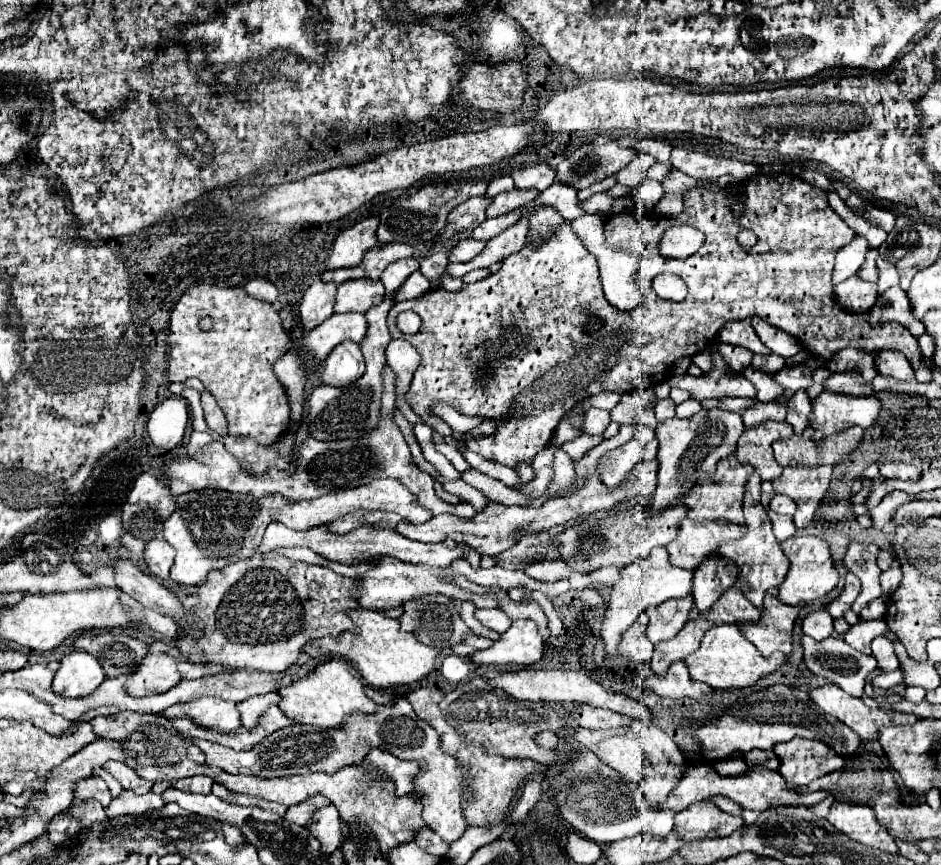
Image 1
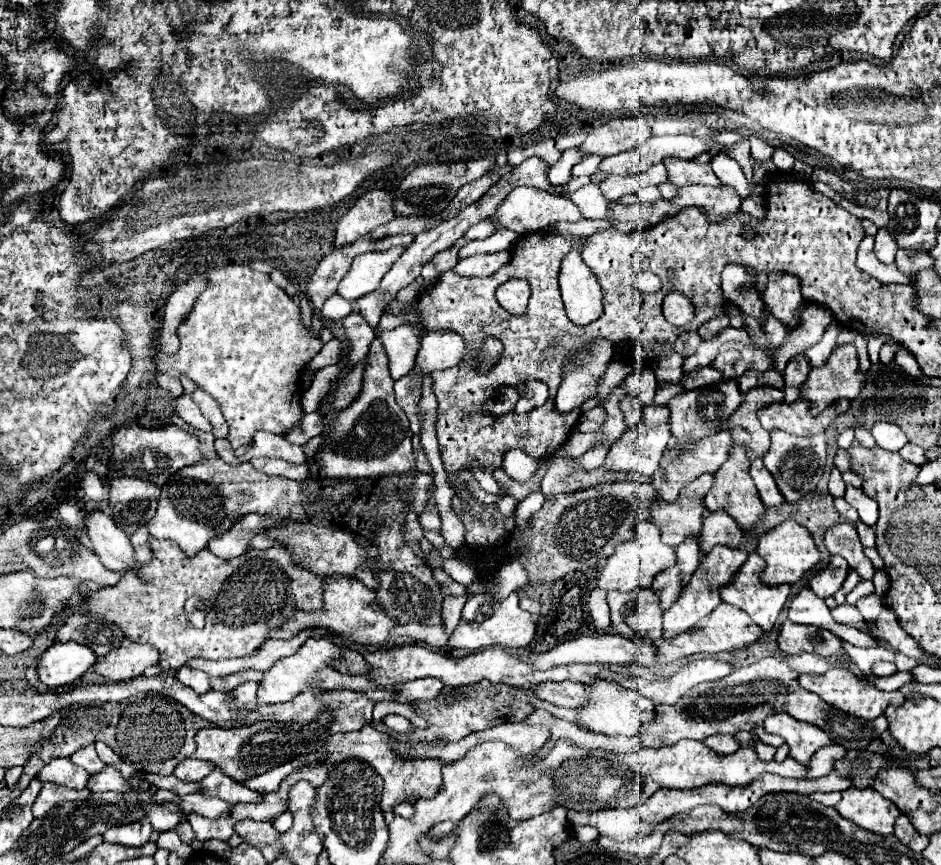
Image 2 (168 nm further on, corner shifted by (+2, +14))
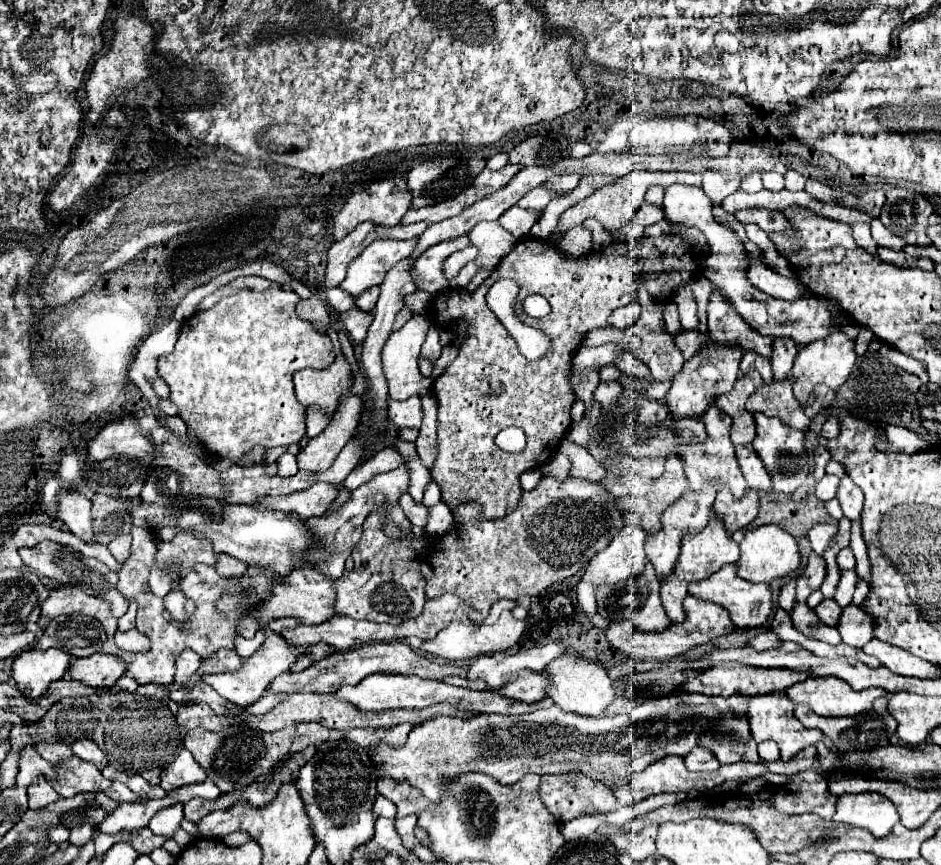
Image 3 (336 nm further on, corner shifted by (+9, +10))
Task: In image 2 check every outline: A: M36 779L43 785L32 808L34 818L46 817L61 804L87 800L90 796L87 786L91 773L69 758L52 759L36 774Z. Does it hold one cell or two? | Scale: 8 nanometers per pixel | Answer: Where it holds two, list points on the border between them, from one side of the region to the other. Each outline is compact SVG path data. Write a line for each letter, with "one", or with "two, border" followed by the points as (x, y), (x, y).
A: two, border (43, 782), (55, 782), (71, 788), (86, 788)

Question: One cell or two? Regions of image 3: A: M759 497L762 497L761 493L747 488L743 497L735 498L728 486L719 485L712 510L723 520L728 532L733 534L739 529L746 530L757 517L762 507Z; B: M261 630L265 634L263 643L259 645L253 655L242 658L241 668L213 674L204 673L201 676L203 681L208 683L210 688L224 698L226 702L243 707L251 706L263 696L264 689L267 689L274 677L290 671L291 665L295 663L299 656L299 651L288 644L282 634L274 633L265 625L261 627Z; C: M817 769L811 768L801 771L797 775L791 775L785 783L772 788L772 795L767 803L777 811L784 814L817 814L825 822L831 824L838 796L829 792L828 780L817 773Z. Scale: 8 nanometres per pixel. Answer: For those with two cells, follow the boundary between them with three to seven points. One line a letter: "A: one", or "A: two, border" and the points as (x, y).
A: one
B: one
C: one

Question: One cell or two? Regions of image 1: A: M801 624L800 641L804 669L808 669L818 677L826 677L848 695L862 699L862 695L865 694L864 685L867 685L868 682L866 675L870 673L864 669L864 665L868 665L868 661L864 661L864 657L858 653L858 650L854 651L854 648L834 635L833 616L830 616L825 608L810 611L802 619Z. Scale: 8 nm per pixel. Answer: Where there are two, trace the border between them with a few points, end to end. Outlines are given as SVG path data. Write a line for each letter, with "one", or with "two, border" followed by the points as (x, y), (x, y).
A: two, border (802, 634), (816, 640), (833, 635)

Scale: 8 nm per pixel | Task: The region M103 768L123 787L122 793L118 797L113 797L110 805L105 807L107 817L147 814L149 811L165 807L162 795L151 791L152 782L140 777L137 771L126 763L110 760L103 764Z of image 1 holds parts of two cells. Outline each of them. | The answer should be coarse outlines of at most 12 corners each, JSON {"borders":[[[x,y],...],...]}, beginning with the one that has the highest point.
{"borders":[[[110,760],[103,768],[123,790],[137,795],[152,790],[152,782],[140,777],[126,763]],[[123,790],[105,807],[107,817],[147,814],[165,807],[162,795]]]}

